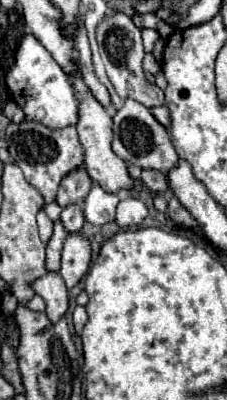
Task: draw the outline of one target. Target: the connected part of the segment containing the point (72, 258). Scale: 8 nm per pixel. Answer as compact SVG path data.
M67 233L61 251L61 275L67 287L75 287L91 265L91 243L83 233Z

